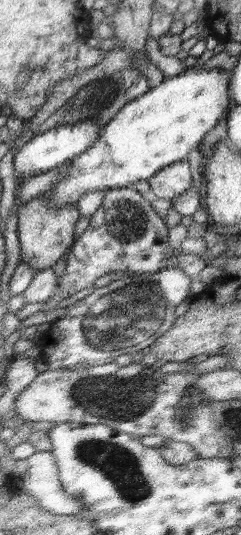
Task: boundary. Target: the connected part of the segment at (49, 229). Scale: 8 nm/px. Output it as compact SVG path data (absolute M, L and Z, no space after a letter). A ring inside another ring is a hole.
M42 194L36 200L20 205L17 209L17 216L20 260L32 266L35 272L54 266L60 258L69 254L70 247L75 241L75 224L80 220L78 204L64 204L62 208L56 208L50 204L48 196Z

